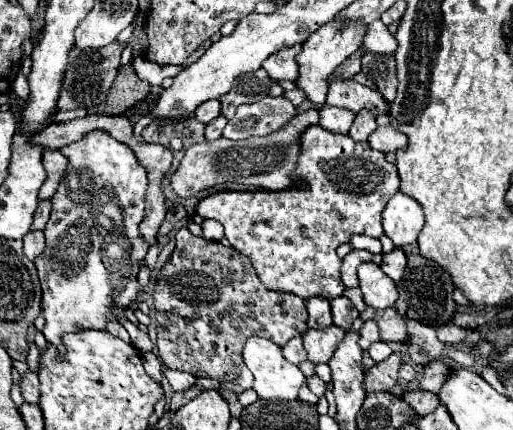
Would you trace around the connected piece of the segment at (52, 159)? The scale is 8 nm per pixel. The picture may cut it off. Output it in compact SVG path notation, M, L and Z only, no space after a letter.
M45 150L43 152L43 168L47 172L47 178L39 190L39 198L41 200L49 200L53 198L57 186L59 186L59 180L65 172L65 166L67 166L67 158L63 154L59 154L57 150Z

